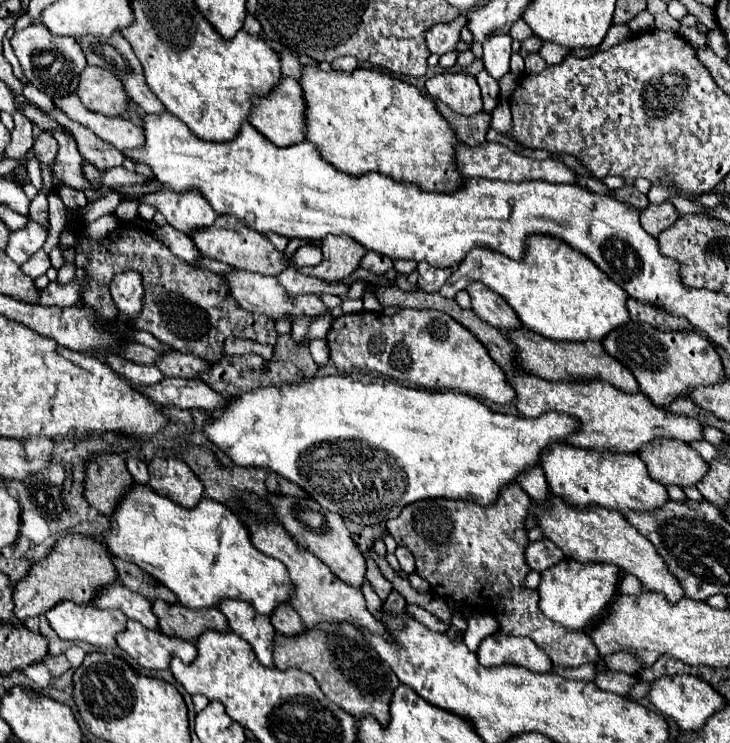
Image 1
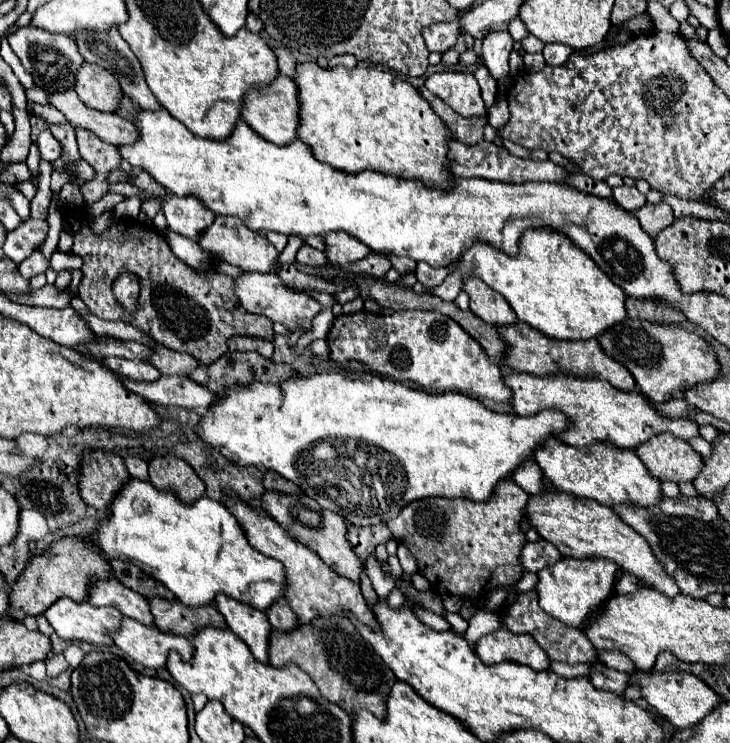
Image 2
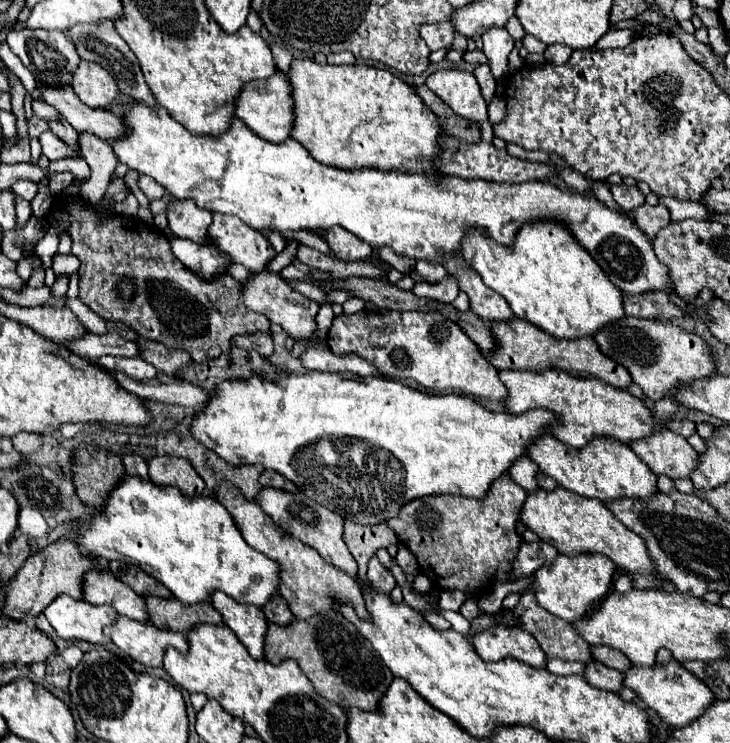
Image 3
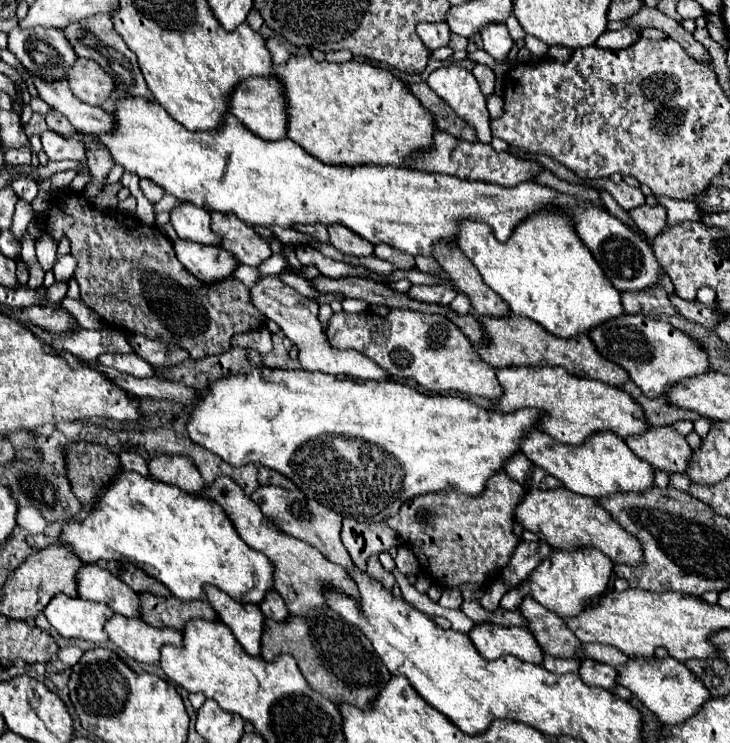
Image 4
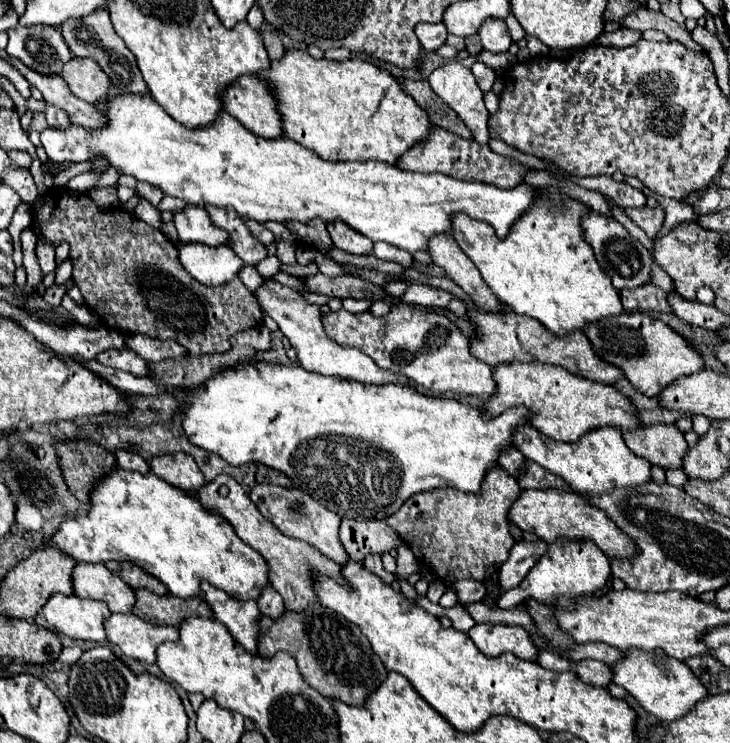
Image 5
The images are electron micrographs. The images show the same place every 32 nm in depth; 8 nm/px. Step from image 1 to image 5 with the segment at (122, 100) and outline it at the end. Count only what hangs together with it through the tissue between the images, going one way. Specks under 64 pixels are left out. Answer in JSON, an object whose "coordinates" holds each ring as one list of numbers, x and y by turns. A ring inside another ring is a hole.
{"coordinates":[[74,58,62,68,62,78,74,96,88,104,100,104,106,100,110,90,110,80,102,68,90,58]]}

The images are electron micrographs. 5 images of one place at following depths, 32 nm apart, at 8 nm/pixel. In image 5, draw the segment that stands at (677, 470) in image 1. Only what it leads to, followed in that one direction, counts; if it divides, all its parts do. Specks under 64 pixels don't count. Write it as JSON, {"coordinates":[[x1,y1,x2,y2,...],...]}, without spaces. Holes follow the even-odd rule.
{"coordinates":[[656,424,644,426,636,432,624,434,626,446,636,454,646,458,652,466,682,468,684,456,688,454,688,444,684,434,674,424]]}

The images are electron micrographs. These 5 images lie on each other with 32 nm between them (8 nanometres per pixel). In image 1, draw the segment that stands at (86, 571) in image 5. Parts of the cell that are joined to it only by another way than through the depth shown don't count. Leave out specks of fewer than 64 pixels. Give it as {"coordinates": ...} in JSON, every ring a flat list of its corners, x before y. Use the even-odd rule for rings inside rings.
{"coordinates":[[114,584,114,586,100,590,94,600,94,606,116,608,116,610,124,612,130,620,136,620,150,630,158,630,156,614,152,612,152,602,136,592,130,592,122,584]]}

